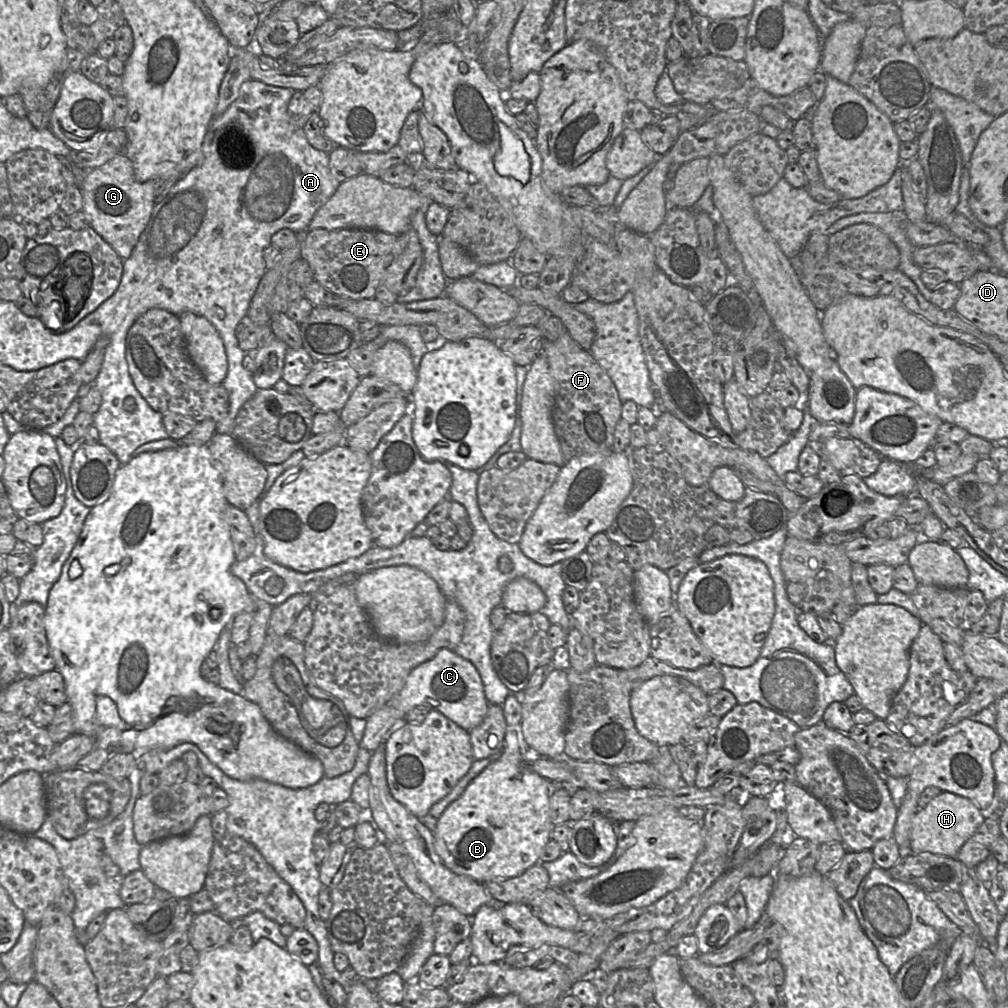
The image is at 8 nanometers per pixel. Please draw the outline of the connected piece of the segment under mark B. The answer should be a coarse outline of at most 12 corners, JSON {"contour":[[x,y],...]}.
{"contour":[[507,726],[500,757],[439,817],[434,846],[483,884],[540,862],[552,782]]}

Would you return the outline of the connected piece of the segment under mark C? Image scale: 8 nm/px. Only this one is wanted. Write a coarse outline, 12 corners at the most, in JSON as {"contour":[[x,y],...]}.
{"contour":[[441,649],[366,719],[373,753],[415,707],[469,733],[489,705],[476,667]]}

